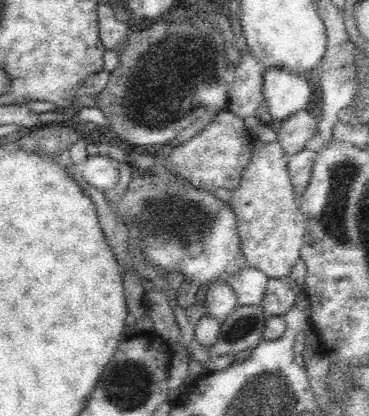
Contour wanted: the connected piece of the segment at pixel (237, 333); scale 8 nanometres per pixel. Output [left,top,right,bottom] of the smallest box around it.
[209,305,267,357]

